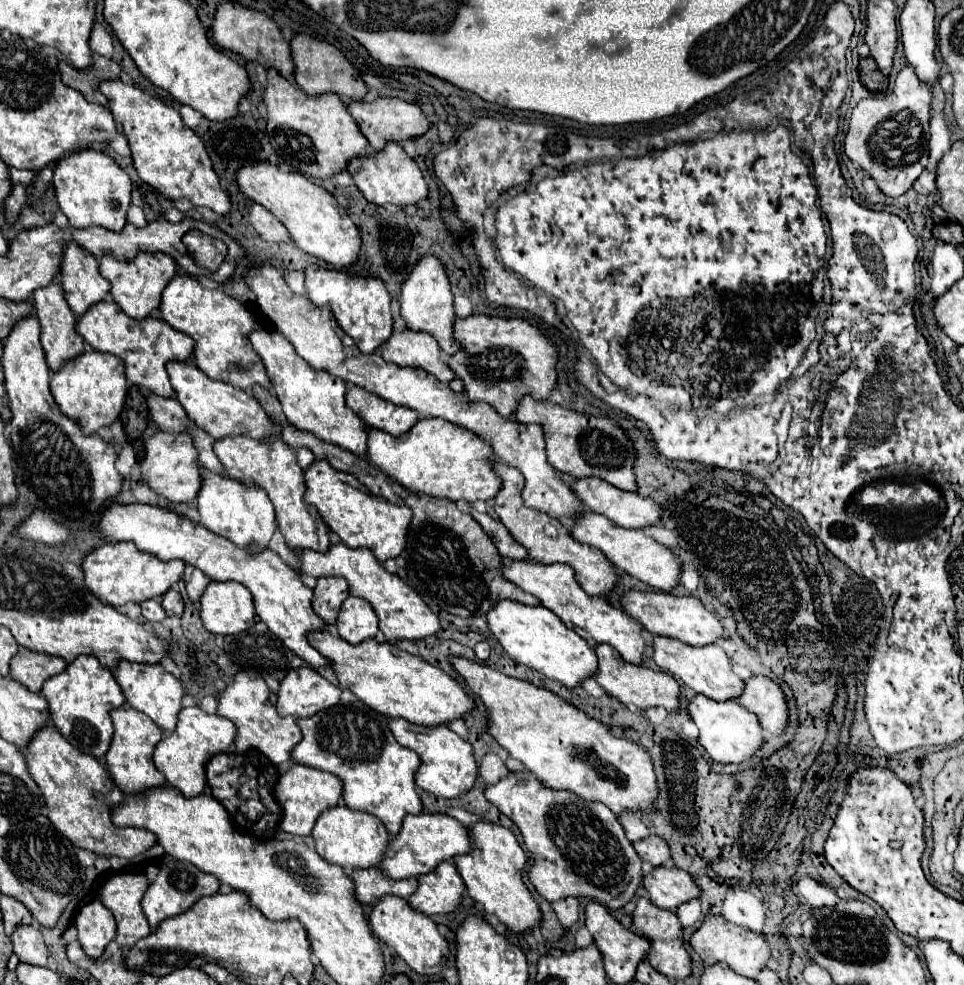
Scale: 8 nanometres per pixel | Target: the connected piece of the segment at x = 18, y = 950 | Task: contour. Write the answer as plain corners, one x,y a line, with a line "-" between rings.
23,925
17,927
15,933
11,935
13,941
13,953
19,957
19,961
23,963
31,963
31,965
47,965
47,957
49,957
49,949
43,943
41,931
33,925

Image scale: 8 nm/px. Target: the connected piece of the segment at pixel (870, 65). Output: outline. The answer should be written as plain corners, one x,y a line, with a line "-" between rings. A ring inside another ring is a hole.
865,57
859,61
859,77
861,77
861,83
871,93
883,93
889,85
889,79
879,71
875,59
871,59
871,57

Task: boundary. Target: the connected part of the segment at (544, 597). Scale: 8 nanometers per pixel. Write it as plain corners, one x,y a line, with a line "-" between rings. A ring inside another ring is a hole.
503,559
501,563
501,573
515,585
519,585
523,591
535,595
547,609
551,609
555,615
561,617
561,621
579,633
585,641
597,643
607,643
613,649
621,653
621,657
629,663
641,663
643,647
645,641
641,639
641,625
627,617
621,609
611,607
603,597
593,597
587,595
575,581
571,567
567,565
541,565
535,563
533,559

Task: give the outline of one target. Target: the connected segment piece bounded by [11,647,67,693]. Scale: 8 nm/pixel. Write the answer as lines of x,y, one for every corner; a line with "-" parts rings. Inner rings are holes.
21,647
17,655
11,659
11,677
23,683
29,691
39,693
41,685
49,677
61,673
65,667
67,663
61,657
45,655
45,653
37,653

